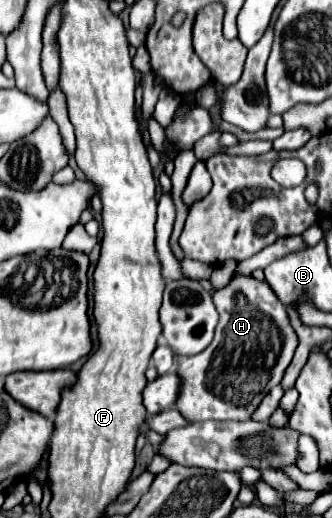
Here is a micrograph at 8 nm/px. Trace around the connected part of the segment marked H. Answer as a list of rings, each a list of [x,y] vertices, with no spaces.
[[[234,276],[228,286],[214,292],[214,304],[220,314],[216,326],[216,336],[210,346],[196,356],[178,356],[178,376],[180,392],[176,398],[178,412],[188,422],[204,420],[250,420],[262,398],[280,384],[284,370],[292,362],[298,338],[290,326],[286,306],[278,300],[266,280],[256,280],[254,276]]]

